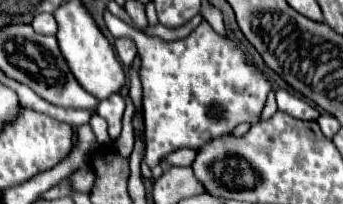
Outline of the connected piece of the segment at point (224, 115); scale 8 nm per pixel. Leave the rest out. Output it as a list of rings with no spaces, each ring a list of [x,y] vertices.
[[[202,20],[186,38],[166,42],[156,36],[147,36],[139,31],[132,34],[140,56],[140,82],[144,98],[144,126],[146,126],[146,154],[144,160],[148,166],[160,164],[160,158],[178,150],[178,148],[200,148],[202,144],[230,134],[240,122],[256,124],[264,108],[266,96],[270,92],[270,82],[258,74],[252,66],[246,64],[244,52],[230,40],[218,36],[212,26]]]

